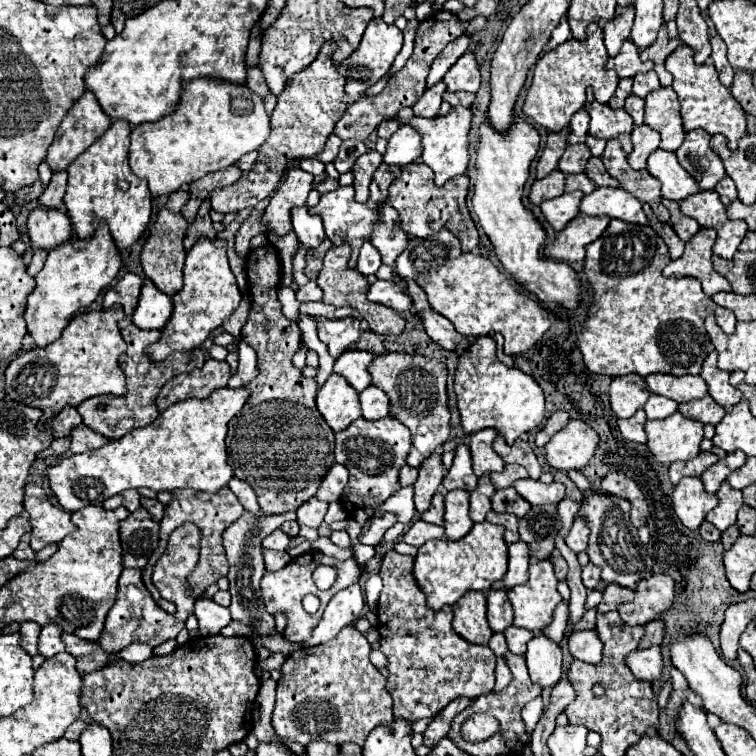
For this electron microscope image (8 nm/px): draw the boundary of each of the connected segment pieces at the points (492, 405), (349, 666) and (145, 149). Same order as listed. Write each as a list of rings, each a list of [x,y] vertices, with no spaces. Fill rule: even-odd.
[[[480,336],[458,360],[454,392],[458,396],[460,422],[466,434],[494,428],[500,436],[512,444],[520,434],[530,432],[542,426],[546,408],[544,408],[544,392],[540,384],[524,374],[518,368],[508,368],[496,356],[496,342],[492,336]]]
[[[346,626],[334,640],[326,644],[314,648],[300,648],[288,654],[286,662],[280,668],[282,678],[276,686],[276,706],[272,712],[272,726],[276,734],[304,746],[312,740],[324,740],[336,746],[346,742],[364,746],[366,736],[372,728],[392,722],[392,696],[386,692],[386,678],[376,666],[372,666],[368,658],[370,652],[372,648],[364,634],[360,634],[354,626]]]
[[[194,78],[184,84],[184,96],[172,116],[132,128],[130,168],[138,178],[148,182],[152,196],[170,196],[182,184],[236,164],[244,154],[260,148],[268,134],[270,118],[264,110],[264,102],[250,92],[248,86]]]

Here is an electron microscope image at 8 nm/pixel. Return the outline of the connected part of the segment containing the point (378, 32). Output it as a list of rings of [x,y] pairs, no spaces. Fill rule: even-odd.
[[[372,18],[366,26],[366,32],[362,36],[362,42],[358,46],[358,50],[348,56],[342,64],[338,64],[338,72],[346,78],[346,94],[352,98],[358,98],[360,94],[364,94],[372,84],[376,84],[392,66],[394,58],[398,56],[402,48],[402,32],[392,24],[384,24],[384,20],[376,20]]]

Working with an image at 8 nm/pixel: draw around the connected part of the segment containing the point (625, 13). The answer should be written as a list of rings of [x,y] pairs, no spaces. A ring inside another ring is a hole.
[[[616,6],[614,20],[604,24],[604,44],[610,56],[616,56],[622,48],[622,42],[630,36],[630,28],[634,22],[634,6]]]

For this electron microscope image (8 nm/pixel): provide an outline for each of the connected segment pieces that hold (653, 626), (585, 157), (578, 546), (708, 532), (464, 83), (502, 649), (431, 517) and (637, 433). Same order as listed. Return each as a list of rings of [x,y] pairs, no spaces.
[[[660,618],[648,622],[646,624],[646,634],[644,634],[642,642],[640,642],[640,648],[650,648],[654,644],[662,644],[662,640],[664,640],[664,628],[666,628],[666,624]]]
[[[568,144],[564,156],[558,162],[558,168],[566,174],[576,174],[576,172],[584,172],[586,162],[590,160],[590,148],[586,144]]]
[[[576,516],[572,528],[570,528],[568,536],[566,536],[566,544],[568,544],[568,548],[574,550],[576,554],[586,552],[586,548],[588,548],[588,534],[590,534],[590,530],[588,530],[586,522],[584,522],[580,516]]]
[[[704,522],[702,526],[700,526],[700,536],[704,538],[704,540],[710,540],[710,542],[714,542],[714,540],[720,540],[720,530],[714,526],[714,524],[708,524],[708,522]]]
[[[466,52],[458,58],[458,62],[446,72],[444,82],[448,86],[448,92],[478,92],[480,88],[480,70],[476,64],[476,58],[472,52]]]
[[[494,634],[494,636],[490,638],[488,646],[492,648],[492,652],[494,652],[496,656],[502,656],[502,658],[504,658],[504,656],[508,654],[508,644],[506,644],[506,640],[504,640],[502,634]]]
[[[440,492],[434,494],[432,506],[420,518],[426,520],[426,522],[430,522],[430,524],[438,524],[438,526],[444,524],[444,496]]]
[[[640,410],[636,412],[632,418],[628,420],[618,420],[618,428],[622,432],[622,436],[630,442],[638,442],[638,444],[646,444],[648,442],[648,434],[644,432],[644,424],[646,424],[646,412]]]

